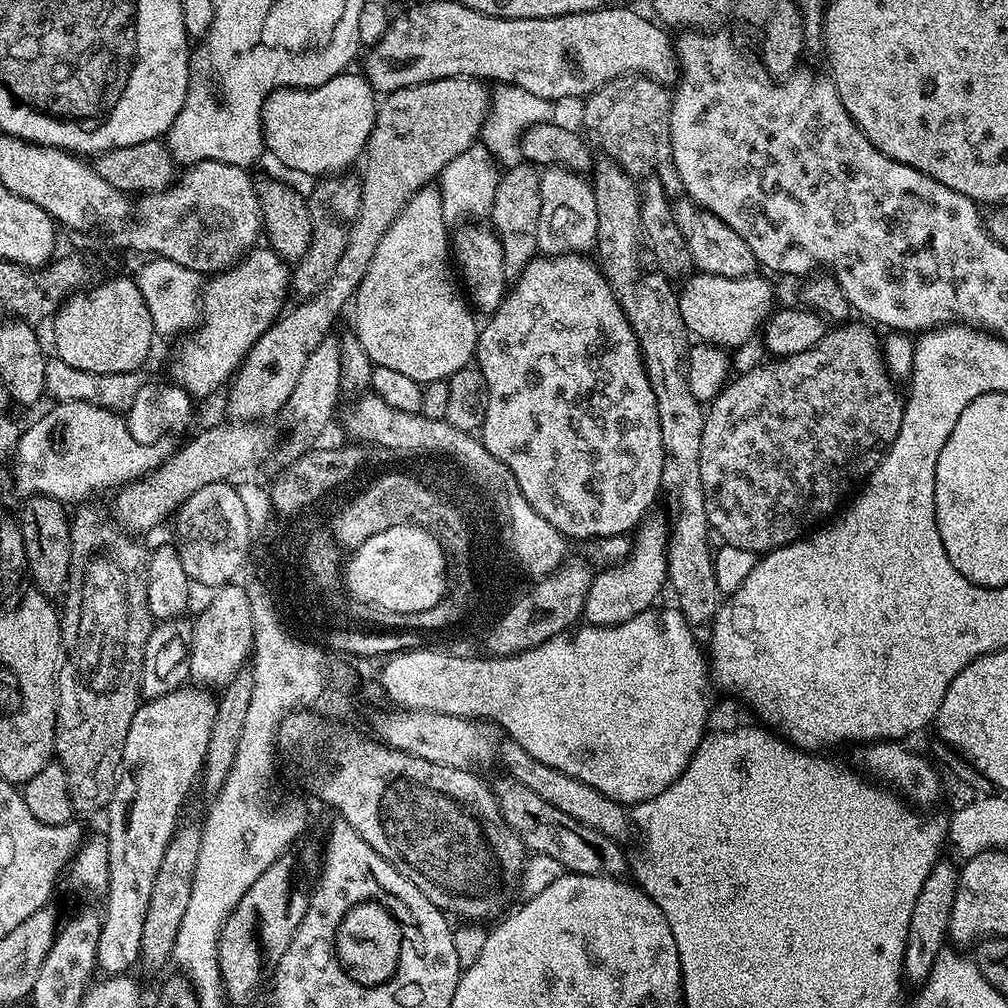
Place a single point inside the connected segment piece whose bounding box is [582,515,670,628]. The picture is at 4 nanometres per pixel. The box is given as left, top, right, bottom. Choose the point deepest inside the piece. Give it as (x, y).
(633, 584)

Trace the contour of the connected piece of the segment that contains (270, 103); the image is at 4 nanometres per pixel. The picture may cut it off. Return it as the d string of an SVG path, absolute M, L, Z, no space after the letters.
M349 70L330 78L330 82L322 82L322 86L317 88L277 88L275 92L268 93L264 103L259 105L258 112L260 124L264 127L264 144L278 163L304 176L327 178L347 173L351 169L348 167L363 157L370 130L376 121L377 107L378 96L367 77L359 71Z

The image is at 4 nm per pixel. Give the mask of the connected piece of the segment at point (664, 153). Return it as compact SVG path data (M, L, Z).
M629 74L619 76L608 84L603 84L597 92L592 93L583 101L584 124L588 127L587 135L600 143L600 152L616 161L629 176L633 178L648 178L659 164L669 163L672 147L670 146L670 110L672 97L669 89L649 76Z

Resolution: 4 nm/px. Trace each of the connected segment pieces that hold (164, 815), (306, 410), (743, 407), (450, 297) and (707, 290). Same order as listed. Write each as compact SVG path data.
M185 686L178 691L172 691L170 694L159 696L156 699L145 701L141 703L140 707L136 708L134 718L131 719L130 728L126 734L126 744L123 747L123 766L121 768L118 786L115 787L115 792L111 796L111 802L106 806L108 812L108 834L105 835L105 841L108 844L108 886L106 889L106 910L101 919L98 954L97 954L97 967L101 973L108 976L125 975L129 973L133 965L139 963L142 931L146 922L146 913L150 906L151 891L154 890L154 881L158 876L158 869L162 864L162 857L169 842L173 837L175 831L178 829L180 820L178 816L182 810L182 806L193 786L197 783L201 772L203 771L205 756L207 756L207 748L210 742L213 726L217 716L217 699L213 693L208 694L207 689L200 686Z
M335 335L325 336L318 346L314 346L314 354L306 358L306 366L298 378L298 386L294 386L294 394L290 394L286 405L287 415L292 415L292 433L288 436L288 448L292 454L301 454L309 450L312 439L332 420L336 403L342 399L340 379L342 378L342 354L340 342Z
M844 322L839 326L829 327L823 338L814 346L810 346L810 350L802 350L802 354L772 358L763 364L754 366L749 372L735 375L707 405L702 426L700 477L706 498L706 518L709 529L715 535L717 532L723 543L738 546L749 554L772 552L775 548L781 548L783 544L793 544L809 530L815 529L821 522L827 521L824 519L832 511L835 513L845 503L844 495L856 483L859 485L861 482L867 481L868 477L872 475L872 471L879 466L880 459L888 453L888 447L892 445L894 438L898 438L898 430L902 426L905 397L902 395L901 389L900 392L896 389L897 381L893 379L888 367L884 364L884 350L881 337L879 335L876 337L877 329L864 322L852 323Z
M435 183L428 184L422 190L418 190L414 194L414 198L408 200L406 206L398 214L398 218L390 226L390 230L386 230L386 234L382 236L382 242L378 242L378 250L374 250L374 258L370 258L370 266L366 269L366 278L362 278L354 297L354 305L356 304L354 335L362 342L362 346L366 350L366 354L372 359L373 365L386 370L398 370L398 374L406 374L406 378L414 378L414 382L418 382L421 386L435 380L447 380L458 370L469 367L476 354L478 323L476 324L475 318L477 319L477 317L474 315L473 309L454 275L453 265L450 263L450 225L443 217L442 202L442 194Z
M708 272L689 275L683 281L683 284L685 283L684 289L681 287L678 292L682 322L688 328L689 333L697 341L704 344L715 344L725 350L739 349L740 344L746 342L746 338L757 335L758 329L774 311L774 303L772 304L772 284L767 280L767 278L769 279L767 275L764 275L765 277L760 275L764 274L743 276L737 280L734 278L711 276Z

